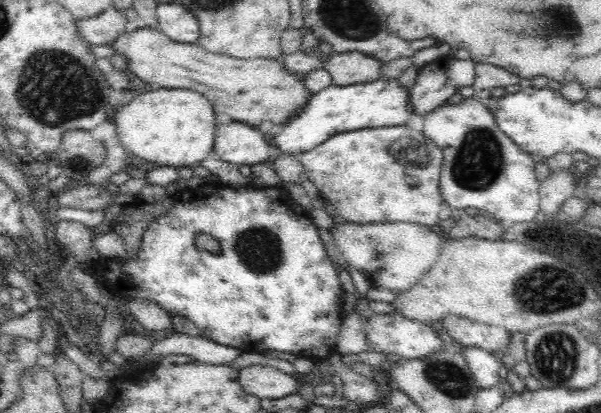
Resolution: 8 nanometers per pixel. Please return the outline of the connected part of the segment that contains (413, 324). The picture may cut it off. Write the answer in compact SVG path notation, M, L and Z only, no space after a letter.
M373 313L369 320L364 319L366 338L372 349L399 356L401 360L423 358L444 349L445 343L438 332L417 320L409 320L397 313Z

